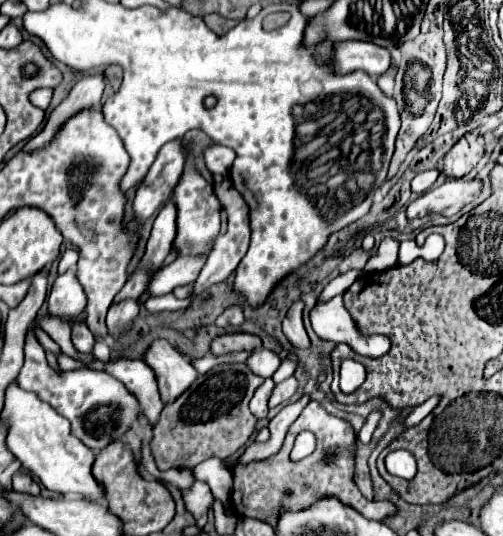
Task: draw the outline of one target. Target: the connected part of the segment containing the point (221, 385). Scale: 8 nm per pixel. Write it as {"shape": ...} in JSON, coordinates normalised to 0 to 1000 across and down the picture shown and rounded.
{"shape":[[[433,679],[425,690],[417,690],[410,701],[394,701],[382,724],[374,724],[350,750],[326,757],[318,784],[306,795],[306,817],[302,817],[302,847],[310,858],[314,877],[338,877],[338,873],[382,873],[398,866],[410,854],[433,851],[441,858],[465,851],[477,843],[477,836],[505,813],[509,806],[509,776],[493,765],[493,750],[505,735],[505,728],[521,716],[517,701],[501,698],[489,679]]]}

